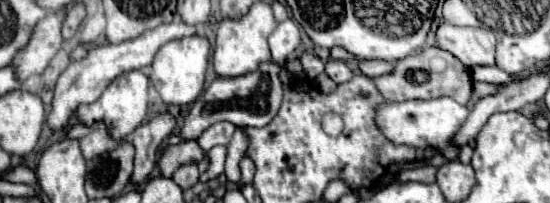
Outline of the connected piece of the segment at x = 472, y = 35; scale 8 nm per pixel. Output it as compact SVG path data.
M442 22L436 30L436 46L452 52L466 68L494 66L496 38L490 28L460 28Z

